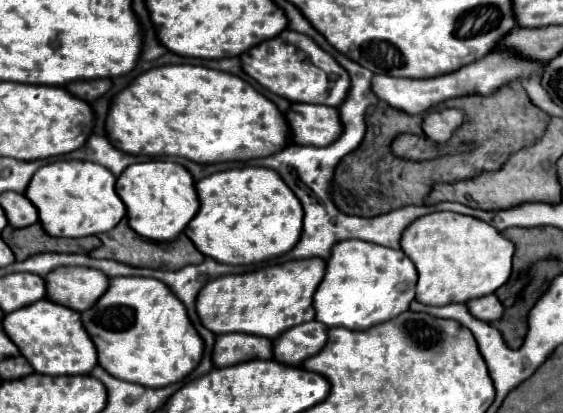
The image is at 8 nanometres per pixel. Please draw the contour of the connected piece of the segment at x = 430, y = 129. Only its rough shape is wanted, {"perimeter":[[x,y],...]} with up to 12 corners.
{"perimeter":[[462,110],[424,116],[424,134],[446,142],[462,122]]}

